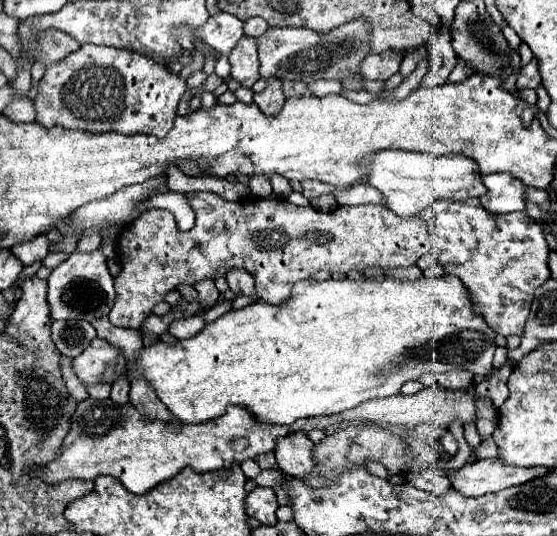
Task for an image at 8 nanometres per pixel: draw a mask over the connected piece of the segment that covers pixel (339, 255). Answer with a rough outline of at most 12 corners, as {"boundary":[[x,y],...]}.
{"boundary":[[192,193],[122,233],[112,325],[180,283],[252,273],[278,305],[318,271],[410,267],[420,217]]}

